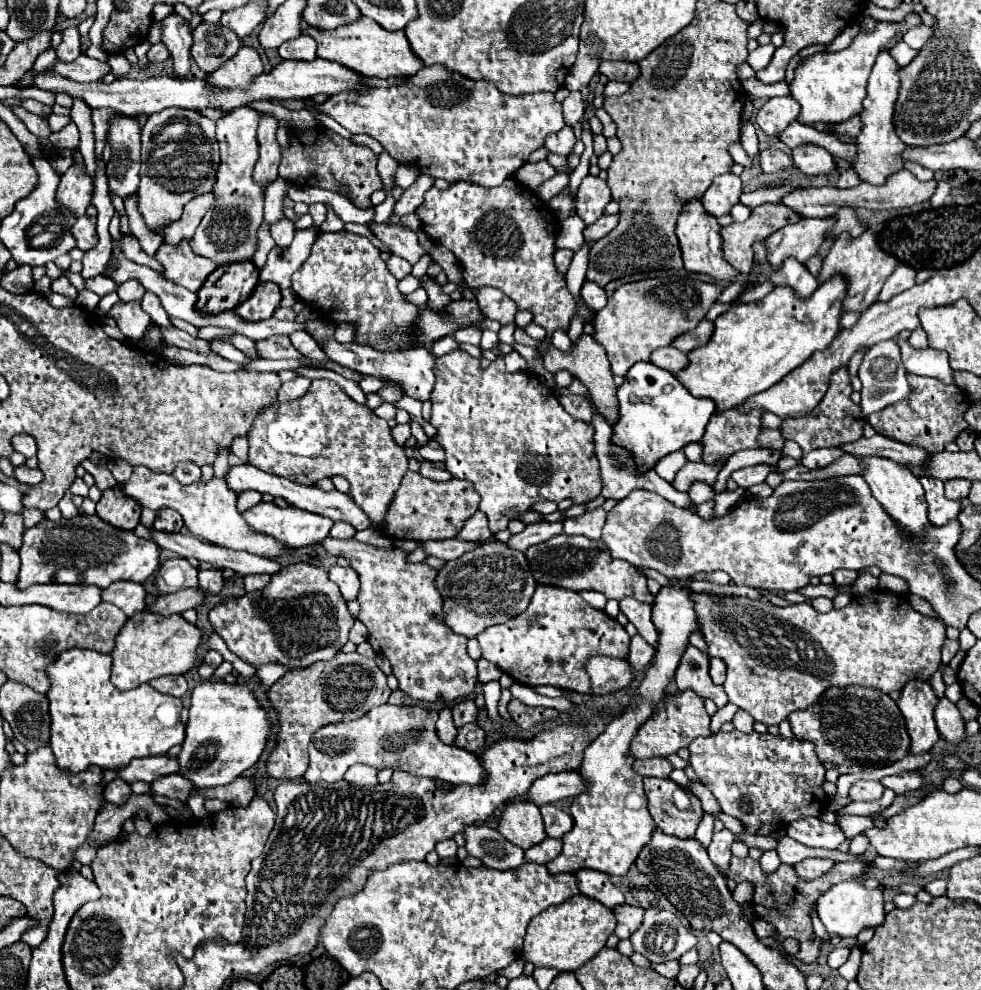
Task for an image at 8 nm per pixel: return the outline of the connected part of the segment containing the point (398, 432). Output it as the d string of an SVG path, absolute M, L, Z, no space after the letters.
M406 422L406 424L396 424L396 426L392 428L392 436L394 436L394 440L402 446L402 444L410 438L410 422Z

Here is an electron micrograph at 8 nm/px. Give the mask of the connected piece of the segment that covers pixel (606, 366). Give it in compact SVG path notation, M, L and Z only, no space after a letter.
M582 334L580 340L574 344L572 352L568 352L568 354L556 350L553 345L550 346L550 350L546 352L544 357L544 367L552 374L556 374L558 370L568 370L568 372L572 372L572 374L590 390L590 394L592 394L592 398L594 398L594 406L598 408L598 412L600 412L602 416L606 416L608 422L618 421L618 400L616 400L616 396L614 396L614 392L616 392L618 388L616 388L614 378L612 378L612 372L610 372L610 362L608 362L608 358L606 358L606 350L604 350L598 342L594 342L592 336Z

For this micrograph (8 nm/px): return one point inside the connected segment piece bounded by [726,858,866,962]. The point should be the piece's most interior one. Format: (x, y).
(782, 899)

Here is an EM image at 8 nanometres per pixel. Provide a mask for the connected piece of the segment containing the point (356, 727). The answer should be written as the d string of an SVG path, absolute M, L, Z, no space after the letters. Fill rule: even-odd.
M382 704L354 722L328 724L310 740L310 766L306 770L306 782L338 782L348 766L354 764L366 764L378 770L402 770L412 776L440 778L452 784L486 782L486 770L482 768L478 756L474 752L444 744L436 734L436 720L438 712L424 706Z

